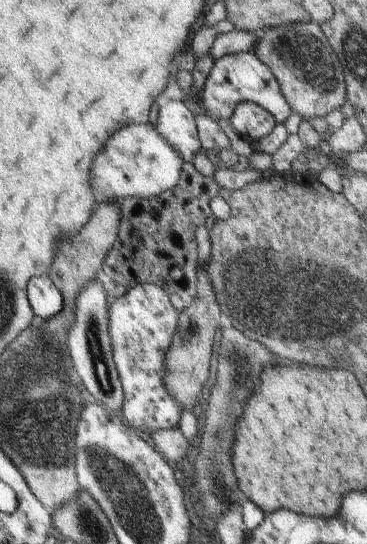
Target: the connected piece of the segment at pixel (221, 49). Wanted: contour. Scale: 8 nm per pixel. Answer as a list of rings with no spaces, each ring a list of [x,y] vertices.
[[[235,29],[231,32],[220,33],[216,43],[214,43],[210,54],[215,62],[226,55],[236,55],[236,53],[254,52],[258,39],[262,40],[266,32],[250,33],[250,31],[240,31]]]

